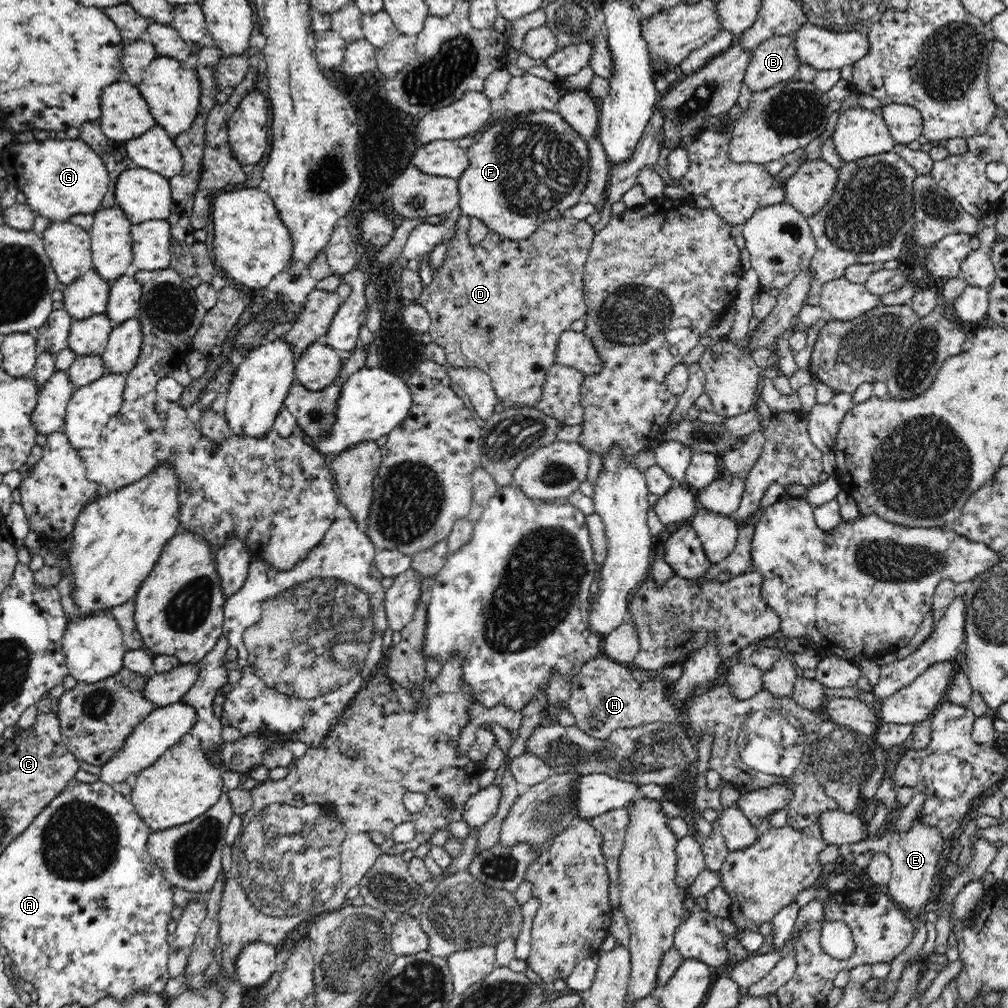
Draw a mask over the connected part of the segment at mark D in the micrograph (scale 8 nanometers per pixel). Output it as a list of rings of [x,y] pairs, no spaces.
[[[456,213],[457,225],[456,233],[451,236],[443,264],[433,273],[432,281],[428,286],[423,286],[420,297],[415,300],[416,304],[421,304],[430,315],[431,325],[428,332],[431,334],[432,342],[440,345],[445,349],[447,363],[454,367],[474,367],[483,370],[490,378],[497,394],[497,397],[502,401],[513,402],[518,406],[532,406],[536,402],[542,400],[542,386],[546,382],[546,372],[548,368],[557,364],[556,348],[558,348],[558,338],[564,330],[570,330],[572,322],[580,320],[586,315],[586,302],[584,302],[584,287],[583,287],[583,268],[587,260],[588,252],[592,246],[594,238],[593,226],[588,222],[575,220],[574,218],[561,217],[554,220],[548,220],[540,226],[536,233],[530,234],[526,240],[508,239],[496,232],[490,231],[480,244],[472,244],[468,241],[468,230],[470,220],[468,216]]]

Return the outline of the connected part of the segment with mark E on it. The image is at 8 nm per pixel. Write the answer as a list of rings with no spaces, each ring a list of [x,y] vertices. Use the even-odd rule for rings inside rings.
[[[892,815],[890,820],[885,824],[882,836],[874,838],[874,840],[864,839],[862,841],[838,845],[840,853],[840,862],[854,859],[859,854],[868,850],[880,851],[887,854],[891,860],[891,879],[887,884],[888,896],[896,903],[908,916],[914,919],[914,928],[917,926],[920,911],[930,900],[932,894],[932,886],[935,885],[934,877],[936,875],[936,866],[938,860],[943,855],[949,844],[943,839],[938,827],[926,825],[922,823],[918,815],[913,820],[913,824],[909,831],[899,832],[897,834],[893,829],[893,823],[898,819],[898,815]]]

